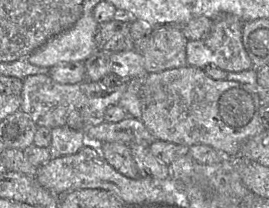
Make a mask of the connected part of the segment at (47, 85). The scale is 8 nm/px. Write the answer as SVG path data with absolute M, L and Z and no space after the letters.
M41 73L28 76L23 80L21 109L30 115L37 126L45 126L50 129L67 126L85 133L89 127L104 121L107 108L119 104L126 90L126 81L114 87L104 86L101 84L101 80L62 84L54 81L48 73Z

